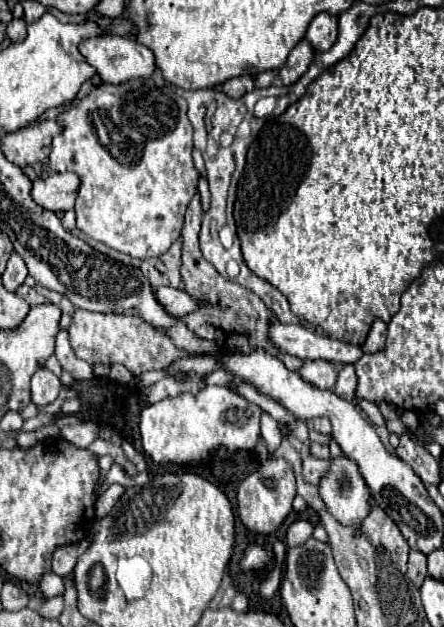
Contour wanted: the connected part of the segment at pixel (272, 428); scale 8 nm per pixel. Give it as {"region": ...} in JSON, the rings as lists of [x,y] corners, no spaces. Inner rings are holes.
{"region":[[[263,414],[263,416],[261,416],[261,436],[263,436],[265,444],[267,444],[269,458],[271,458],[271,454],[279,448],[281,440],[283,440],[283,434],[281,434],[281,430],[279,430],[277,420],[273,420],[269,414]]]}

